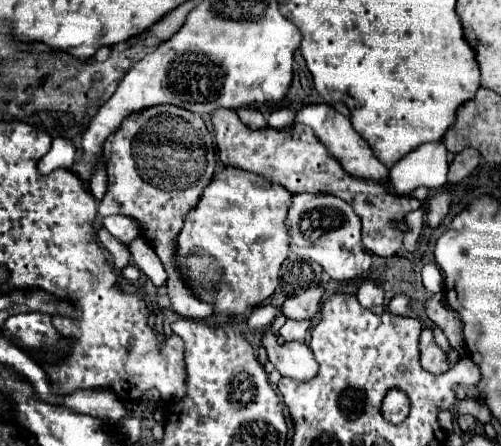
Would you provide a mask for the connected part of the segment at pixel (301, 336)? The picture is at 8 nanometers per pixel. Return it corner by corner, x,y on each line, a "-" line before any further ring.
286,321
278,333
284,337
284,341
304,341
308,327
310,321

